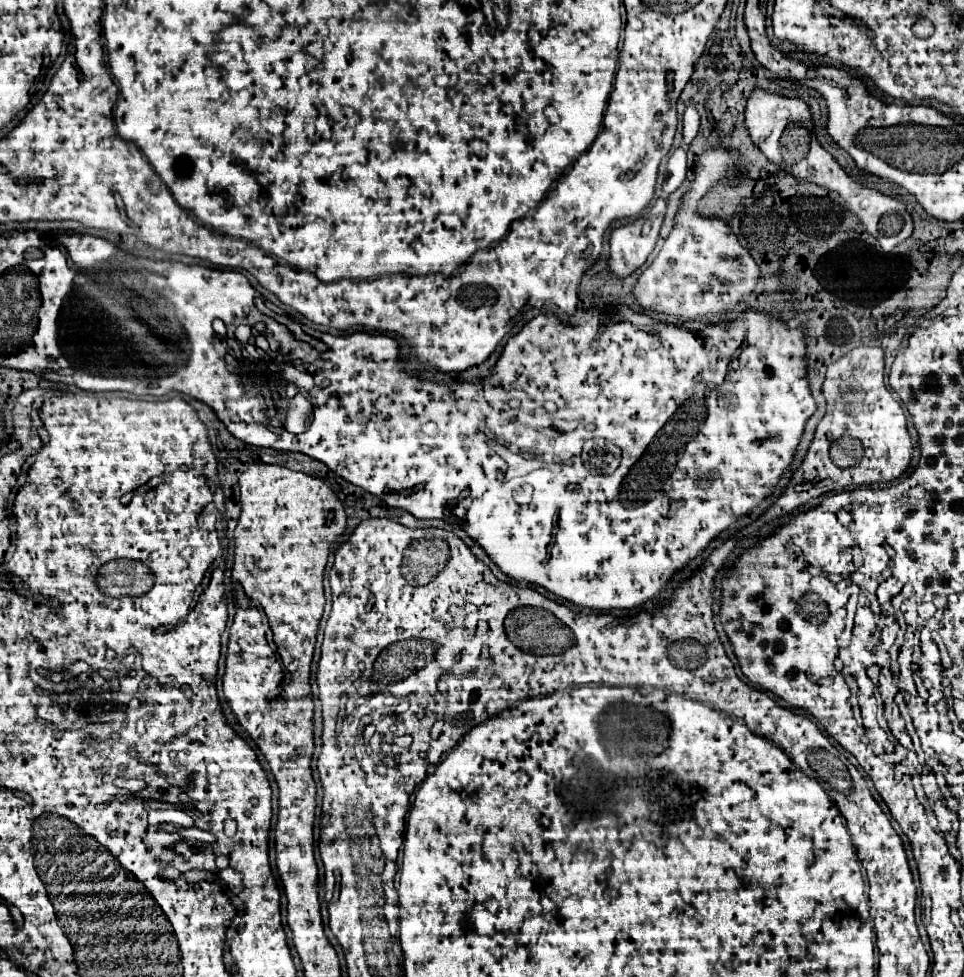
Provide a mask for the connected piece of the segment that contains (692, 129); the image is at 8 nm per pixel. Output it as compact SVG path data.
M692 106L686 108L686 112L682 116L682 124L684 124L684 130L682 130L684 146L688 146L692 142L692 138L696 136L698 126L700 126L700 116L698 116L698 112Z

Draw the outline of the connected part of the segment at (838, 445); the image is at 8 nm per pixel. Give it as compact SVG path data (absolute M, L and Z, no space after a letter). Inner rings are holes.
M860 346L844 354L840 360L828 366L826 380L822 386L822 394L826 398L828 410L820 420L810 450L802 468L792 474L787 489L763 513L757 521L771 522L775 519L788 518L794 507L821 496L824 492L843 490L848 486L874 486L874 484L890 484L898 480L910 466L914 444L906 426L906 416L902 406L892 398L892 394L884 386L884 352L880 348ZM850 436L860 442L838 442L840 438ZM830 440L832 450L836 450L836 460L830 460ZM848 458L846 466L838 466L840 460ZM794 478L802 478L802 482L820 482L824 478L832 478L832 486L815 485L809 491L794 490Z

